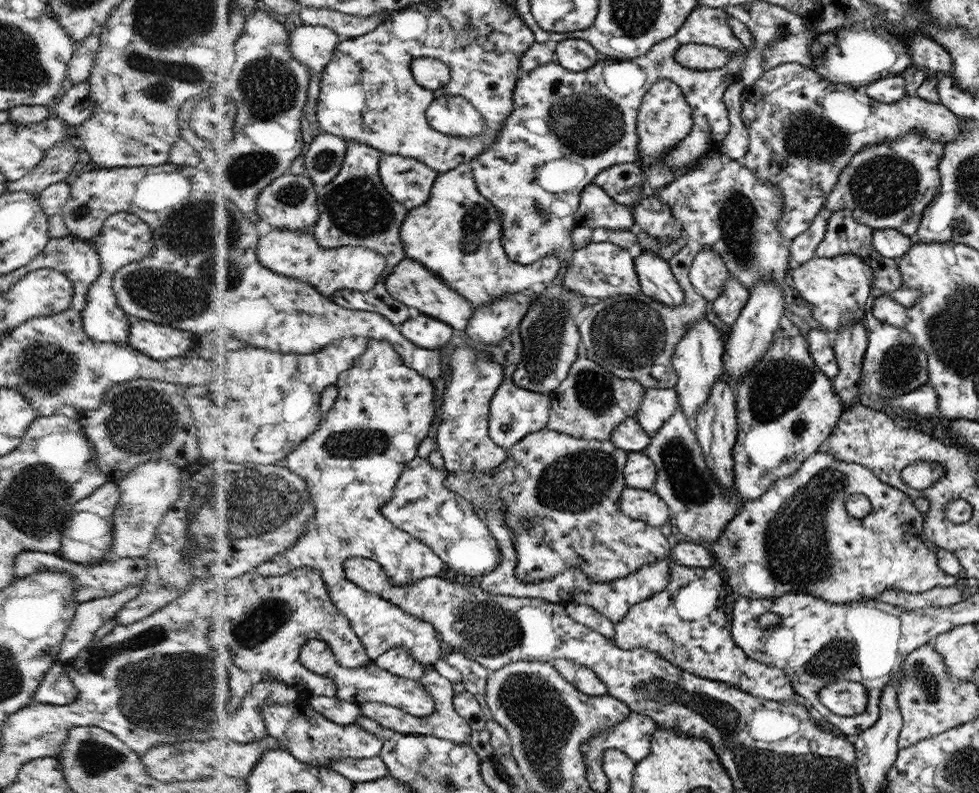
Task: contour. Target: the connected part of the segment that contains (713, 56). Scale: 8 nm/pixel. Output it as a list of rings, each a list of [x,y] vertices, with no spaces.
[[[684,44],[676,51],[676,62],[692,70],[714,70],[728,64],[730,51],[707,44]]]

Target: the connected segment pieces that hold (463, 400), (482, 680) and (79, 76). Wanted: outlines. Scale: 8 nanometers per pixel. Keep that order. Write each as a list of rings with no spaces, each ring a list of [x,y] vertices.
[[[468,346],[456,349],[450,356],[448,366],[444,366],[444,368],[445,373],[450,374],[450,378],[447,378],[447,390],[443,396],[441,408],[442,422],[436,440],[439,443],[439,449],[444,453],[446,467],[454,472],[484,472],[484,474],[490,474],[506,463],[510,455],[506,448],[496,445],[490,436],[491,400],[499,387],[506,382],[504,370],[498,362],[492,361],[486,350],[469,348]]]
[[[460,648],[452,651],[448,656],[448,662],[454,669],[458,668],[461,671],[465,690],[477,696],[480,704],[484,705],[490,670],[464,656]]]
[[[99,33],[88,35],[82,44],[77,43],[74,55],[68,63],[68,75],[74,84],[78,84],[90,78],[92,65],[96,60],[99,51]]]

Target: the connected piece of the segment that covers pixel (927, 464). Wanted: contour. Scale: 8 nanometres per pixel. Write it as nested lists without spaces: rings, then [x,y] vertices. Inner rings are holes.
[[[916,460],[902,469],[902,480],[919,491],[930,488],[947,475],[946,467],[936,461]]]

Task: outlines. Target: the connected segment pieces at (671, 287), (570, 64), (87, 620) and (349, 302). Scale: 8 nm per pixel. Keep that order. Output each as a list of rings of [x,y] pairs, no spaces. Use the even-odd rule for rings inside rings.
[[[645,251],[635,258],[635,268],[638,270],[642,292],[645,296],[661,301],[671,308],[683,303],[684,292],[674,280],[672,270],[666,260]]]
[[[566,39],[553,47],[555,61],[570,72],[588,70],[601,59],[600,52],[587,40]]]
[[[128,587],[114,596],[79,603],[61,644],[58,661],[68,662],[76,658],[80,650],[94,640],[98,628],[106,624],[106,621],[114,619],[116,612],[126,602],[134,600],[138,593],[140,593],[140,587]]]
[[[386,280],[370,292],[361,292],[352,289],[342,289],[335,293],[333,300],[344,308],[354,311],[376,312],[386,316],[396,326],[404,325],[414,317],[416,311],[404,301],[397,300]]]

